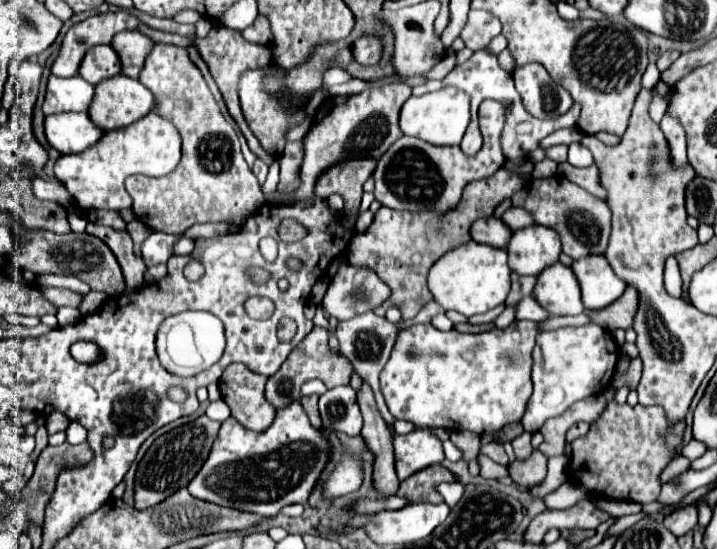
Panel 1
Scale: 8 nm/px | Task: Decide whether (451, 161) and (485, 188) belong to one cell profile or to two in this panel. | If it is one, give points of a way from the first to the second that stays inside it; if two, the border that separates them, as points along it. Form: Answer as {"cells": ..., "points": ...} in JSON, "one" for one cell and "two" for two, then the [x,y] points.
{"cells":"two","points":[[387,208],[398,211],[447,215],[454,209],[457,209],[464,187],[468,183],[491,177],[504,166]]}

